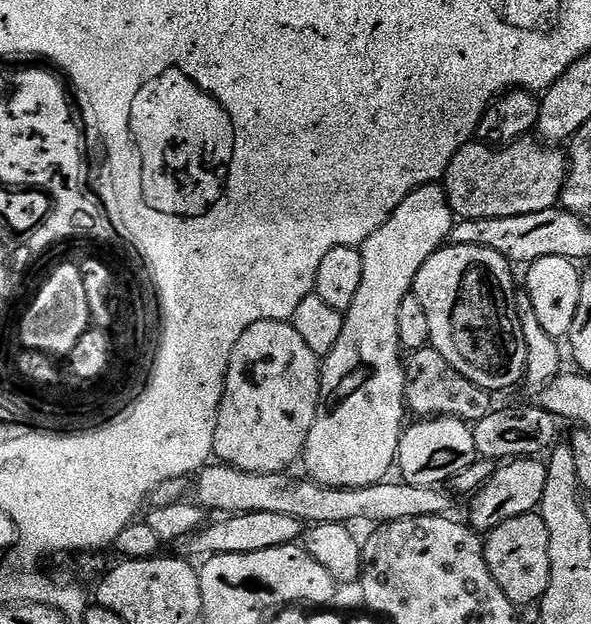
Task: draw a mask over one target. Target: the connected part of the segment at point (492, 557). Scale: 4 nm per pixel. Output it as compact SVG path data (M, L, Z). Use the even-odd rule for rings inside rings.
M539 512L518 515L493 529L484 542L484 554L486 567L490 569L490 575L494 575L494 583L502 587L506 599L510 599L513 605L535 606L544 596L550 583L550 535Z

